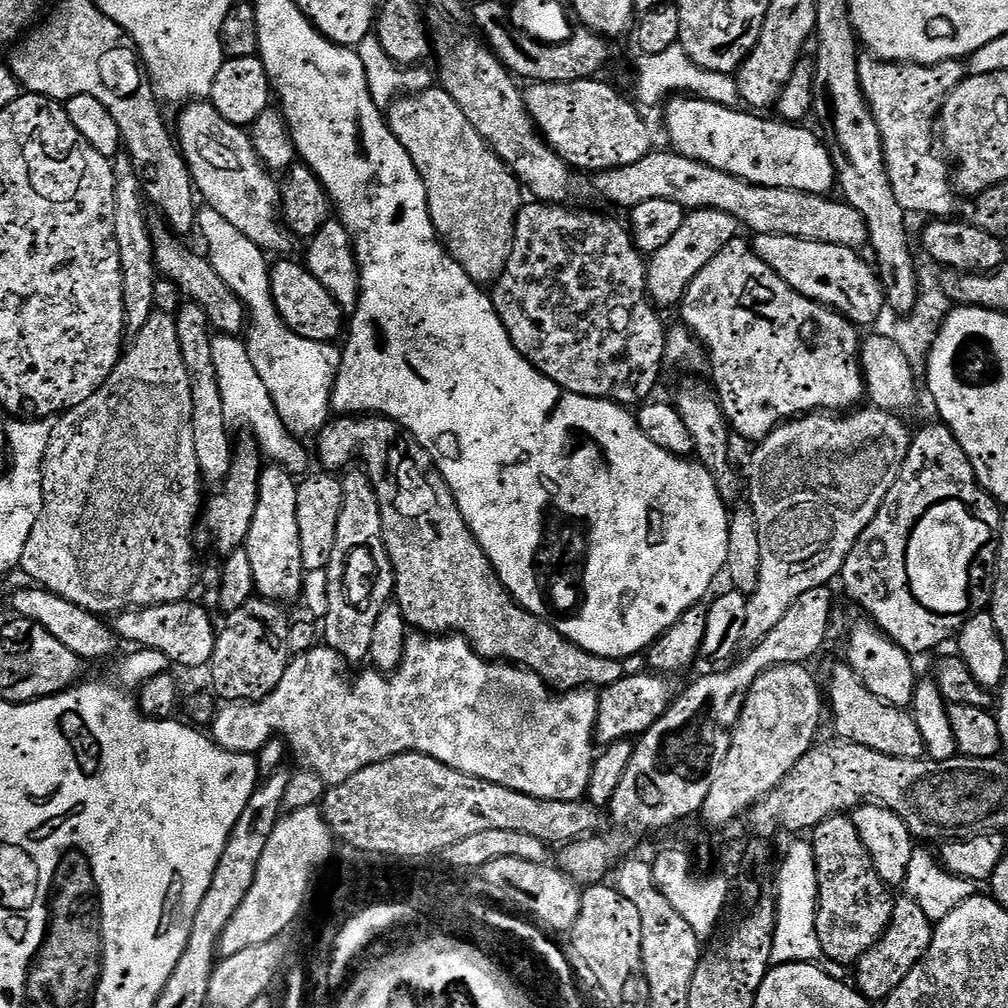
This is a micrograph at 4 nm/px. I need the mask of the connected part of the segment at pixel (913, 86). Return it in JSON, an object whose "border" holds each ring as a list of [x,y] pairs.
{"border":[[[871,54],[860,57],[860,85],[882,134],[882,146],[886,154],[890,186],[894,186],[894,198],[898,198],[905,213],[921,212],[924,218],[948,218],[955,213],[952,211],[956,208],[957,193],[950,179],[949,161],[943,155],[940,157],[932,147],[938,144],[938,117],[944,107],[944,100],[964,81],[965,75],[965,65],[958,60],[937,64],[894,64],[891,60],[878,60]]]}

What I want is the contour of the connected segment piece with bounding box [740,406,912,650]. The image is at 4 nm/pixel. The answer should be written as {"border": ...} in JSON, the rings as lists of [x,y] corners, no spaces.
{"border":[[[871,406],[864,407],[849,411],[844,415],[821,410],[797,416],[795,420],[780,424],[765,440],[759,441],[755,445],[756,453],[752,456],[752,477],[749,480],[747,477],[746,480],[746,496],[747,499],[748,496],[752,499],[749,500],[750,506],[758,518],[758,536],[762,538],[762,574],[758,578],[758,586],[748,596],[746,627],[742,630],[741,649],[751,650],[756,648],[758,642],[762,642],[762,638],[766,638],[766,634],[770,634],[770,630],[774,630],[774,626],[778,626],[778,622],[782,622],[782,618],[786,618],[786,610],[790,610],[790,606],[794,606],[794,602],[798,602],[798,598],[802,598],[802,594],[806,594],[806,590],[831,585],[833,583],[831,580],[835,576],[837,579],[843,573],[844,560],[850,554],[854,542],[858,542],[862,530],[866,530],[866,526],[870,526],[870,522],[874,518],[874,514],[878,514],[886,494],[890,494],[890,490],[904,465],[908,447],[912,444],[912,436],[910,431],[908,432],[907,426],[900,421],[903,419],[897,413],[886,412],[881,408]]]}

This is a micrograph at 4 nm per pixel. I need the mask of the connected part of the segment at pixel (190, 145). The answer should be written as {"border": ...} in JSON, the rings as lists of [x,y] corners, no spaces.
{"border":[[[192,102],[183,109],[180,121],[174,124],[174,132],[178,137],[180,152],[184,155],[184,161],[188,163],[188,169],[192,175],[192,183],[196,185],[196,191],[202,197],[207,207],[218,210],[230,226],[234,226],[241,234],[246,234],[250,242],[254,242],[266,254],[288,254],[292,248],[294,236],[286,230],[282,223],[282,188],[275,184],[273,173],[265,168],[258,158],[258,154],[252,145],[252,137],[247,131],[222,118],[218,110],[210,102]]]}

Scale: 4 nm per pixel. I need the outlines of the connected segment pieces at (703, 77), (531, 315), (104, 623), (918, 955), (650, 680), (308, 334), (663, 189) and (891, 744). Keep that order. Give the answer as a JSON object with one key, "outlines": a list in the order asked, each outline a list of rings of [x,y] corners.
{"outlines":[[[[680,44],[670,46],[661,54],[642,54],[638,58],[636,62],[637,97],[635,96],[635,99],[645,109],[660,103],[666,96],[671,97],[673,94],[714,102],[716,105],[724,105],[727,108],[737,107],[741,101],[733,75],[728,76],[714,71],[702,70],[682,50]]],[[[525,203],[516,215],[510,258],[502,274],[490,288],[492,305],[498,318],[502,318],[502,326],[506,326],[506,334],[510,334],[510,342],[514,342],[518,354],[525,356],[543,376],[550,378],[550,382],[554,382],[570,394],[582,394],[599,400],[613,400],[615,404],[625,406],[633,406],[632,404],[636,406],[647,401],[660,380],[660,367],[663,366],[664,360],[666,361],[666,324],[660,321],[661,313],[648,296],[648,265],[645,257],[636,249],[636,243],[632,241],[632,233],[621,221],[619,224],[618,221],[611,220],[608,216],[599,216],[596,212],[575,212],[564,204],[531,203]]],[[[27,587],[18,589],[12,596],[11,611],[19,619],[46,626],[46,630],[54,634],[54,638],[58,638],[58,642],[62,642],[66,650],[74,650],[74,654],[79,656],[81,661],[104,660],[107,656],[115,654],[118,637],[107,619],[97,616],[94,612],[88,612],[82,606],[74,606],[74,602],[66,602],[66,598],[49,592],[46,588]]],[[[907,894],[896,900],[890,918],[890,926],[882,934],[882,938],[874,946],[862,954],[862,958],[854,965],[854,987],[865,1000],[883,1002],[888,995],[902,983],[902,978],[922,962],[926,950],[930,950],[934,922],[926,918],[922,906],[914,902]]],[[[651,671],[626,674],[618,682],[599,693],[599,714],[596,719],[596,741],[601,747],[608,747],[622,740],[635,739],[644,734],[665,715],[674,699],[672,684],[667,675]]],[[[280,258],[271,265],[272,273],[272,297],[276,300],[278,314],[286,322],[294,334],[302,338],[310,338],[310,342],[322,342],[330,344],[341,339],[346,328],[346,312],[340,303],[314,278],[314,274],[308,271],[303,263],[295,264],[292,258]]],[[[675,150],[649,152],[642,162],[634,166],[611,168],[591,177],[596,192],[604,200],[617,204],[623,210],[638,206],[638,202],[650,202],[650,198],[667,198],[678,202],[686,210],[713,208],[730,214],[752,234],[793,236],[810,242],[841,244],[847,248],[863,249],[869,243],[868,226],[862,214],[843,199],[828,200],[827,195],[815,196],[809,192],[795,192],[789,188],[767,188],[734,178],[722,170],[714,170],[697,160],[681,156]]],[[[841,662],[832,668],[828,676],[828,688],[826,684],[826,700],[832,703],[832,724],[836,727],[835,735],[846,742],[854,742],[858,746],[870,746],[870,750],[878,750],[878,754],[886,754],[890,758],[921,759],[925,755],[922,733],[918,731],[918,722],[914,722],[911,711],[903,708],[895,708],[882,698],[874,698],[870,690],[858,678],[858,674],[852,669],[851,664]]]]}

